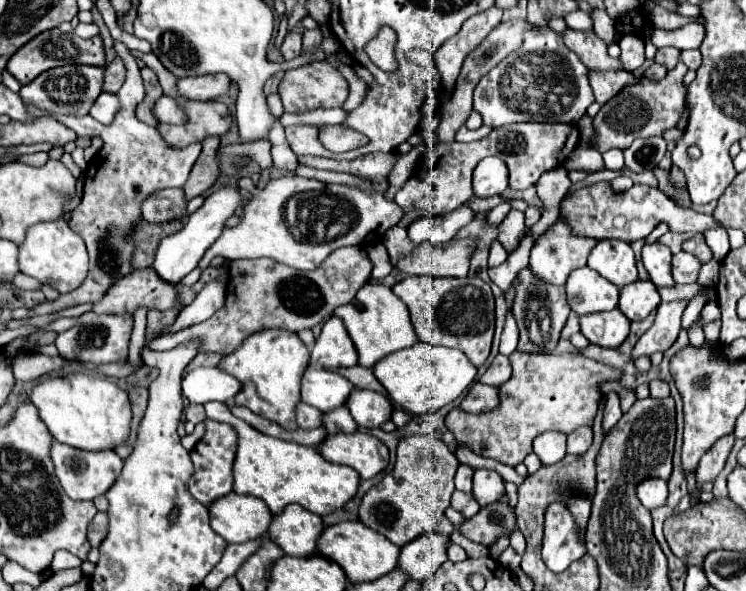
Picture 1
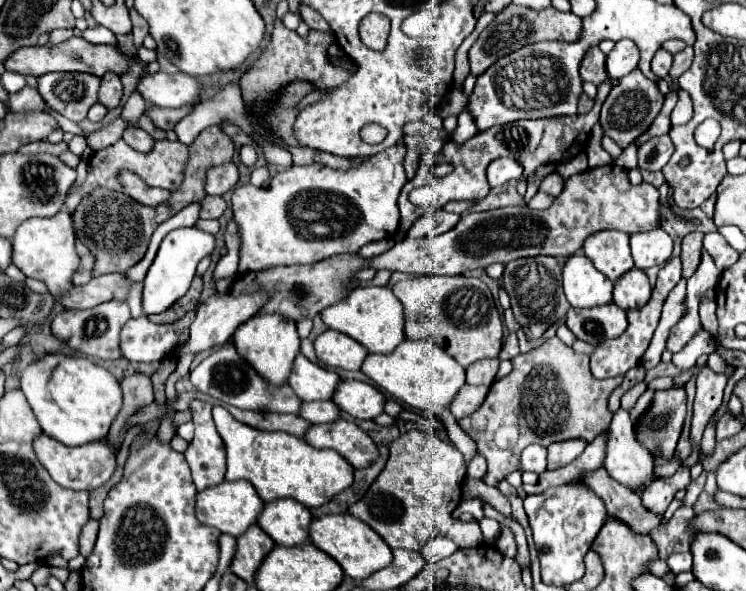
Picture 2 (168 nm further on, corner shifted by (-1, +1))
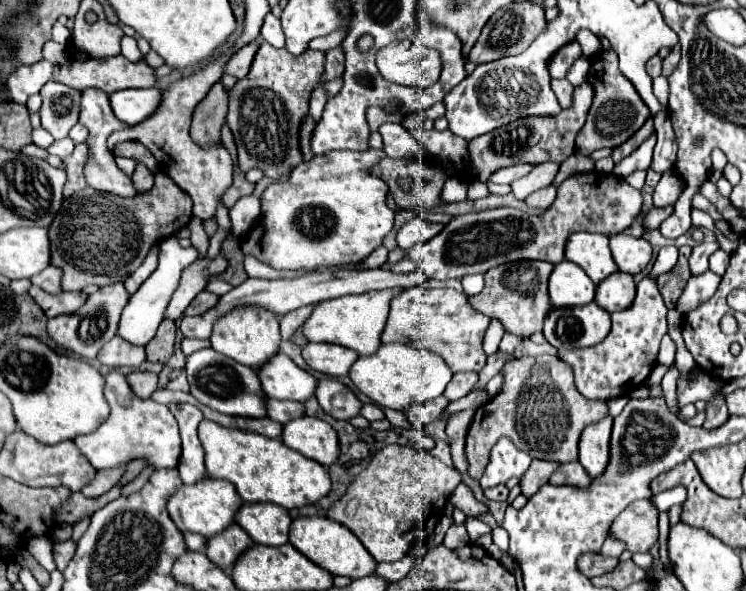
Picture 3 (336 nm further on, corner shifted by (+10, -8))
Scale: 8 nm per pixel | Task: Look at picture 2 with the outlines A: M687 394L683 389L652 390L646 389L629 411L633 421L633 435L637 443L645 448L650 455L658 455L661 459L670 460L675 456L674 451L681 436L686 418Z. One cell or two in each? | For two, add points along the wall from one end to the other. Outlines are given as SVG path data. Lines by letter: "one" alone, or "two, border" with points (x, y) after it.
A: two, border (655, 391), (647, 407), (636, 419), (635, 423)

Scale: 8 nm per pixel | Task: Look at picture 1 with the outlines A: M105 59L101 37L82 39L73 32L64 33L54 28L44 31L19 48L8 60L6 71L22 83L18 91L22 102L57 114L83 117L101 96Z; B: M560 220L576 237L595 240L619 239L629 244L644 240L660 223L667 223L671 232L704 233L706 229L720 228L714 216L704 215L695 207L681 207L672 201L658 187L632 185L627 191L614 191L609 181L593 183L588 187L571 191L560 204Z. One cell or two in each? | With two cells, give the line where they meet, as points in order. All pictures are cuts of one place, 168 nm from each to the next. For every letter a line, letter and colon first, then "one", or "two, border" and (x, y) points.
A: two, border (103, 67), (89, 64), (64, 64), (44, 70), (32, 80), (22, 85)
B: one

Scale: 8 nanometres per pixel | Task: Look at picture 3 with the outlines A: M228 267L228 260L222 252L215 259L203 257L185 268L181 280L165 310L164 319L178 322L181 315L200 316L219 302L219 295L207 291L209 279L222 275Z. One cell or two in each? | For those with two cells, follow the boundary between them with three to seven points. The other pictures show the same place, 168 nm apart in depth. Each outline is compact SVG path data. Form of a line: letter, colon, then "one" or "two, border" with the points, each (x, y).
A: two, border (205, 290), (201, 290), (183, 311)

